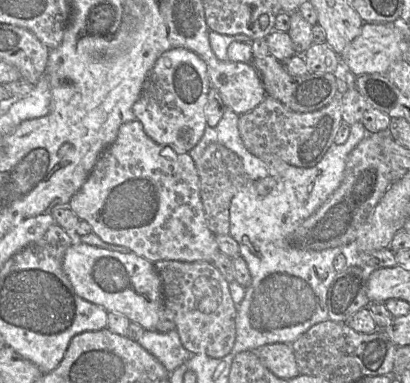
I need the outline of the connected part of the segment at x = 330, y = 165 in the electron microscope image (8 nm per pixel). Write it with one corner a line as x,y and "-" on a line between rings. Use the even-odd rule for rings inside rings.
226,108
219,123
214,127
207,125
199,142
188,152
196,162
210,143
219,143
240,157
245,173
250,179
233,196
229,208
229,235
239,244
240,256
246,261
251,274
251,284
246,288
236,281
229,282
231,297
237,305
235,343
231,352
222,358
224,363
229,364
237,354
244,351
254,351
261,346
274,343
292,344
312,326
328,320
327,295
337,273
334,269
334,259
343,252
343,246
324,250
304,250
292,245
290,236
339,187
349,153
368,134
361,121
352,124
346,142
343,144
333,143
316,165
304,168
292,166
284,161
265,161
253,155
247,150
241,139
238,119
238,114
230,108
-
266,177
272,178
275,186
269,194
260,196
256,192
254,182

